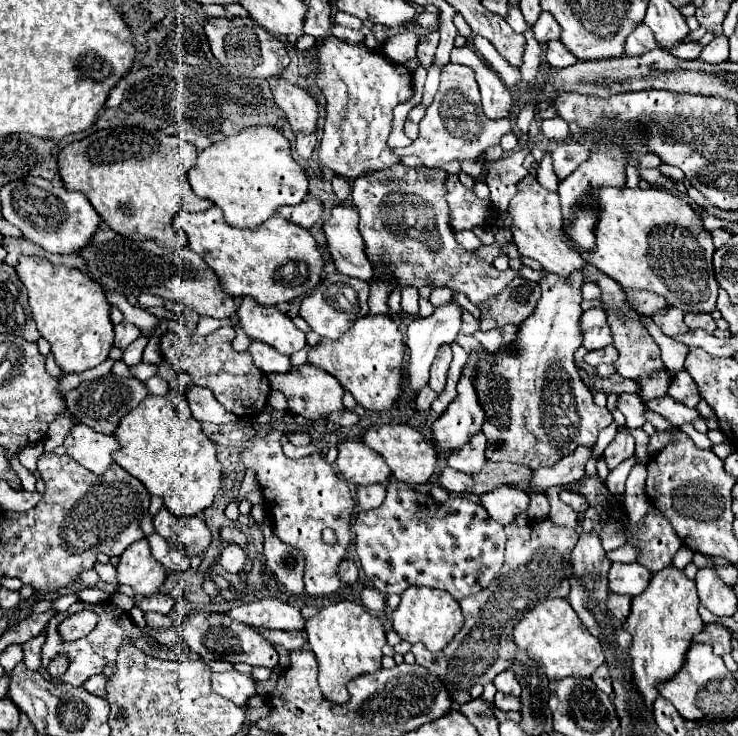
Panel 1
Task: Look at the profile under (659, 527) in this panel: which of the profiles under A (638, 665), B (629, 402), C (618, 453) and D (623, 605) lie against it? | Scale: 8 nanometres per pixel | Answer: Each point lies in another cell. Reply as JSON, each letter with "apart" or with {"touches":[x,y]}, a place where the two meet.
{"A":{"touches":[662,569]},"B":"apart","C":"apart","D":"apart"}

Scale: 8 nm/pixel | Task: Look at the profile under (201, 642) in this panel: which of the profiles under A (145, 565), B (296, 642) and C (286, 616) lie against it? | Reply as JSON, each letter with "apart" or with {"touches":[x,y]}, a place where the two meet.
{"A":"apart","B":{"touches":[265,638]},"C":{"touches":[239,620]}}

